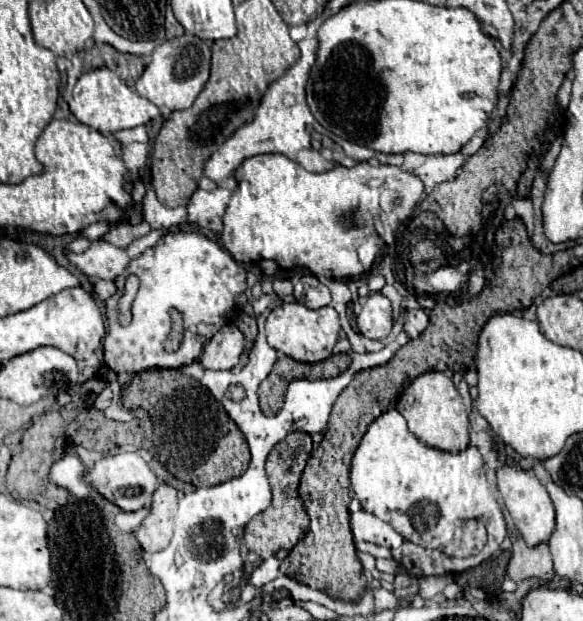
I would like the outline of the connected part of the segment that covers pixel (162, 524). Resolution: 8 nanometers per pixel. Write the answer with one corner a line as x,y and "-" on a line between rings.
157,477
157,487
155,487
155,493
151,495
151,503
141,508
149,507
151,511
143,519
135,535
141,547
153,553
153,551
165,549
173,537
173,525
175,525
175,513
177,513
177,489
169,483
159,481

